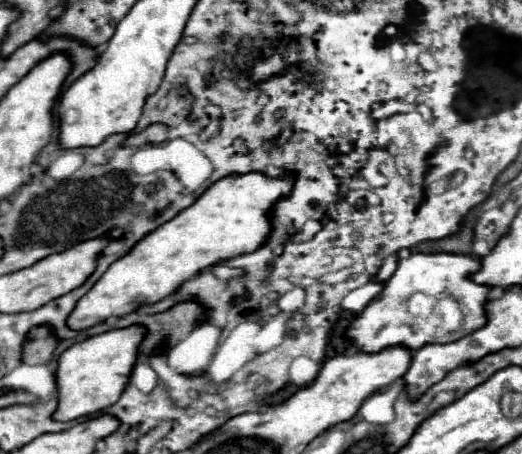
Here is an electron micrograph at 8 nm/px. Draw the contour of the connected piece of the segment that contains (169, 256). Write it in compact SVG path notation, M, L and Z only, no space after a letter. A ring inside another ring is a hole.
M261 172L221 178L209 186L195 204L149 232L131 248L131 252L115 260L99 282L77 302L67 324L73 330L85 330L111 316L125 316L143 304L155 304L173 294L185 280L197 276L203 268L255 252L265 246L269 232L273 232L273 222L269 220L273 200L289 196L291 190L293 172L275 178Z

